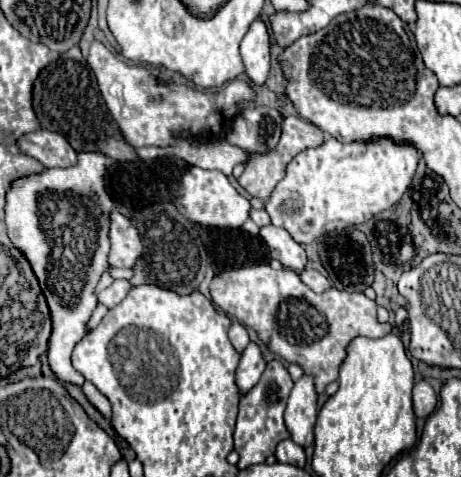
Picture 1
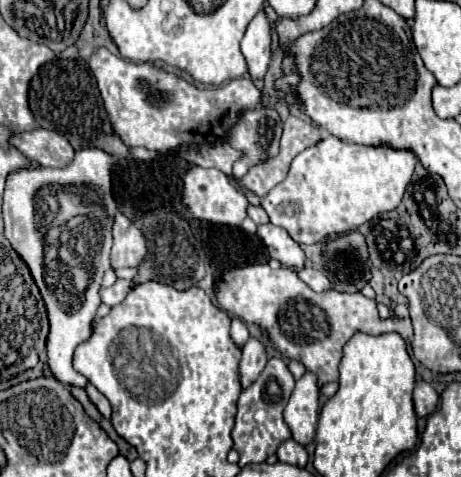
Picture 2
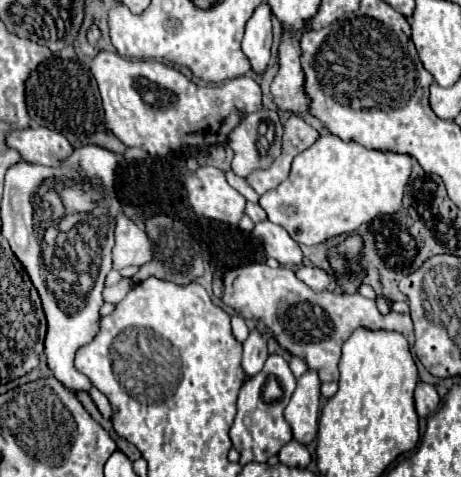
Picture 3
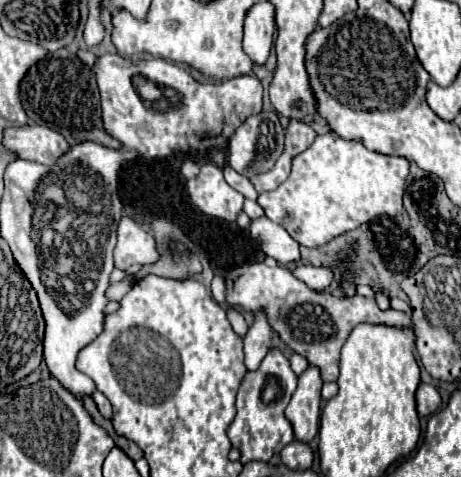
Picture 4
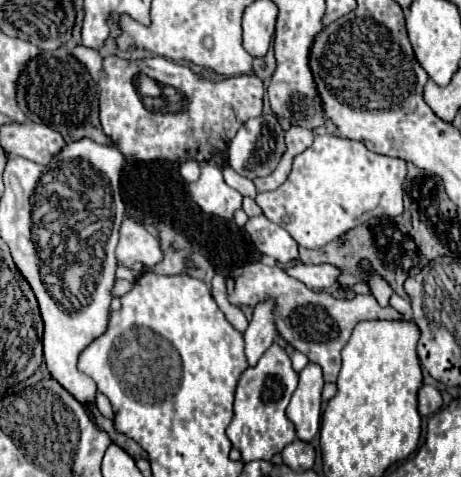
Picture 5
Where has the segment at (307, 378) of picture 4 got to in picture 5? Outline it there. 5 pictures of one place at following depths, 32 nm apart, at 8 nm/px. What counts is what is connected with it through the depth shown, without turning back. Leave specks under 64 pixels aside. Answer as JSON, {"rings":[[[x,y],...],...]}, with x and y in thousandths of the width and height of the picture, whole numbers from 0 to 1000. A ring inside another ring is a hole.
{"rings":[[[668,763],[651,780],[651,805],[620,855],[620,872],[638,885],[646,918],[672,927],[694,906],[698,885],[698,771],[690,763]]]}

